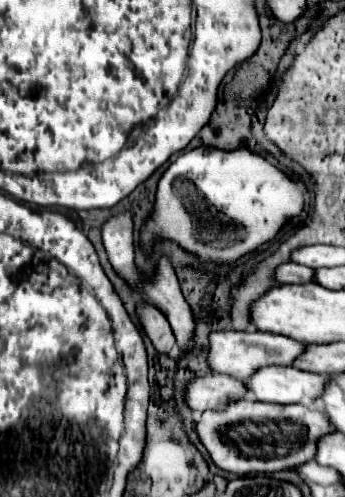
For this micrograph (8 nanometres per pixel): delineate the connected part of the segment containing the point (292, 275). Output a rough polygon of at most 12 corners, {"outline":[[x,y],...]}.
{"outline":[[283,264],[275,278],[281,284],[315,282],[315,270]]}

